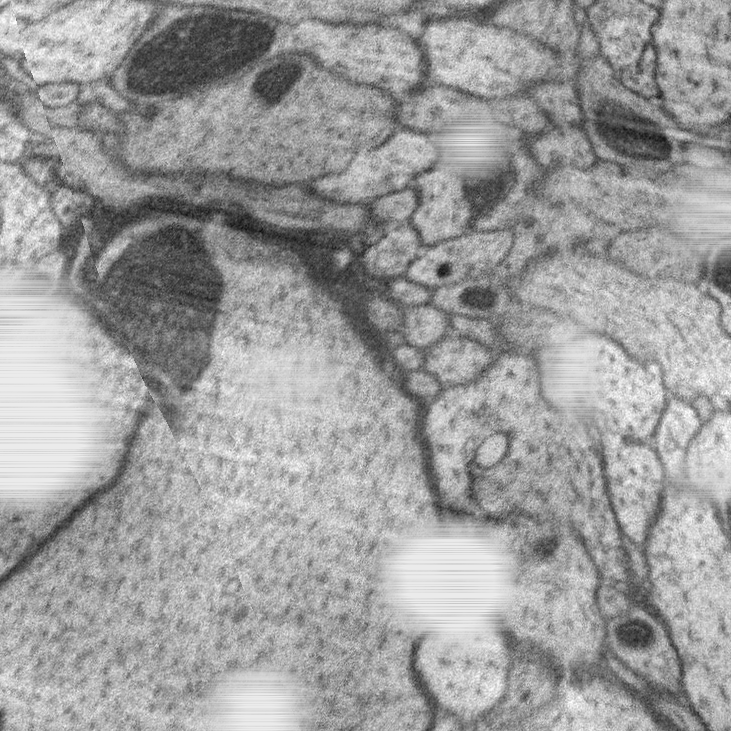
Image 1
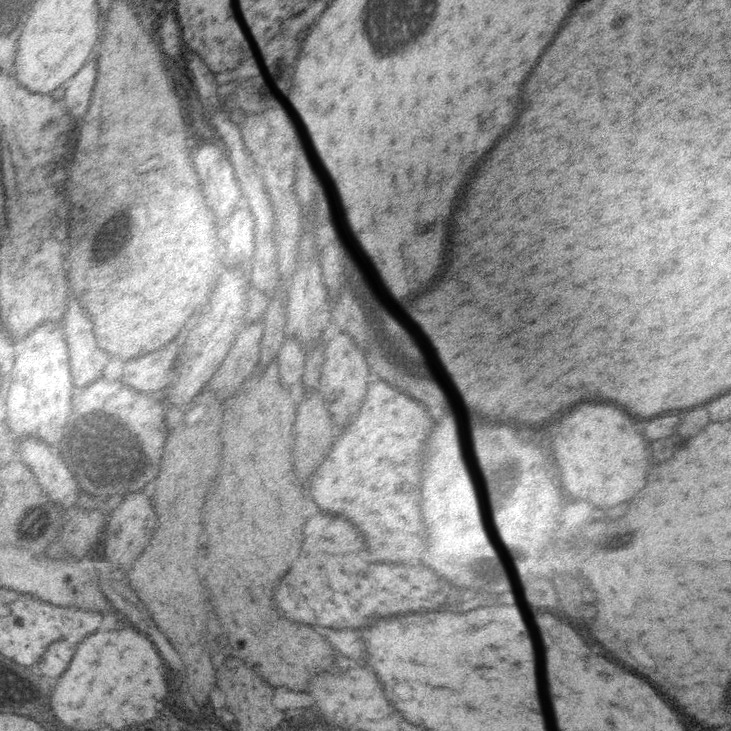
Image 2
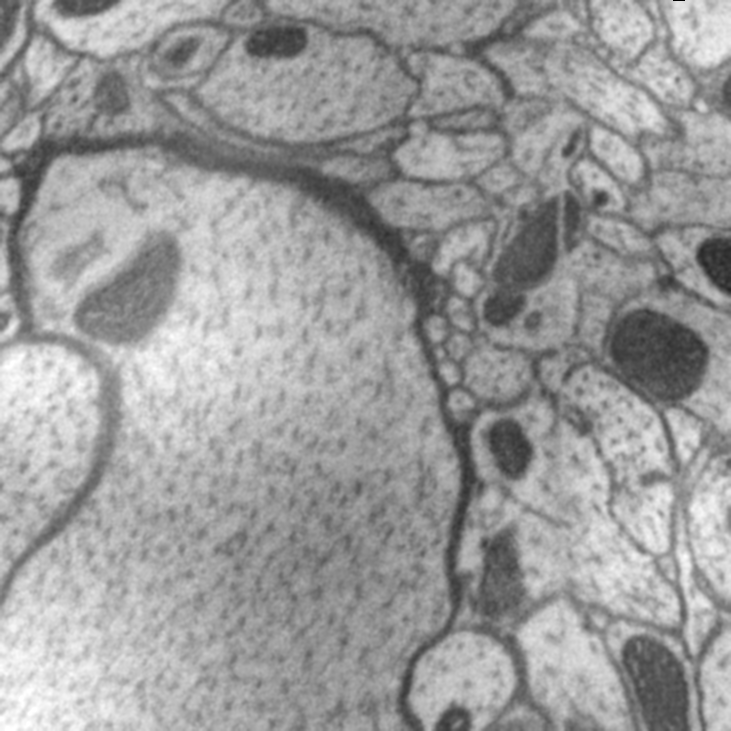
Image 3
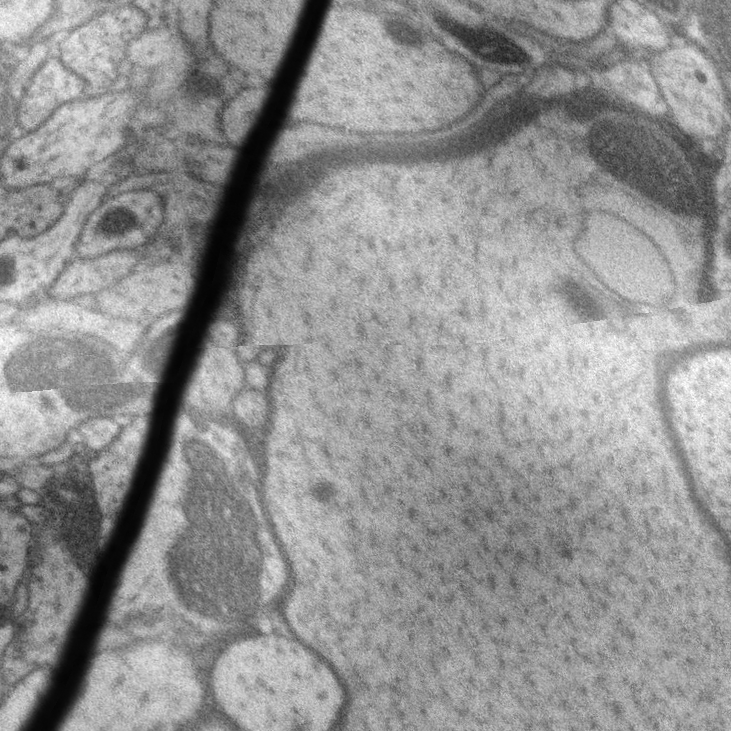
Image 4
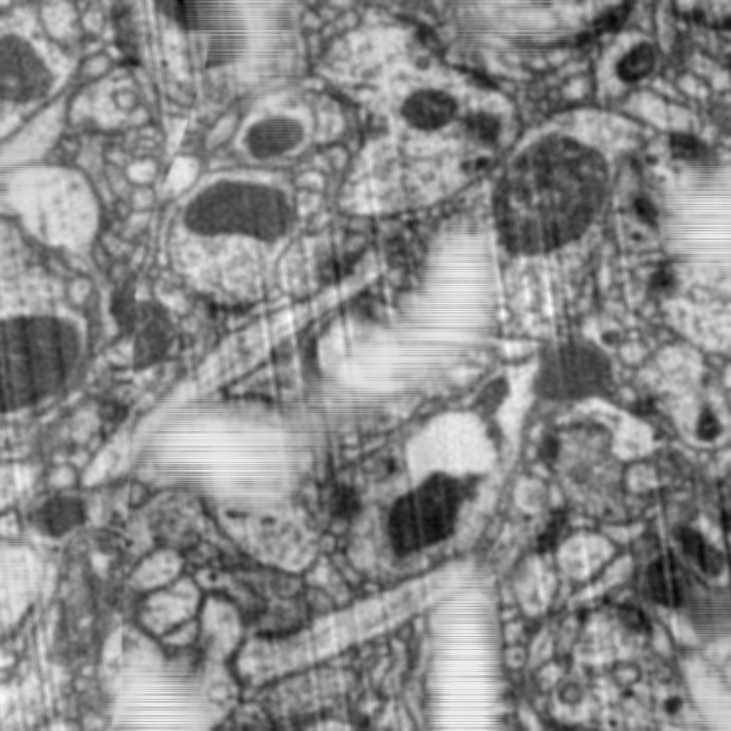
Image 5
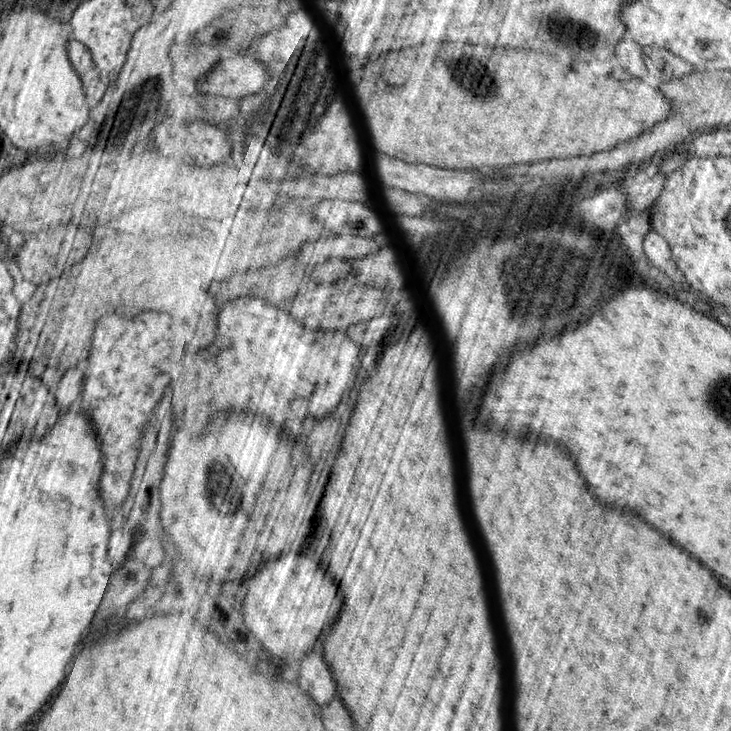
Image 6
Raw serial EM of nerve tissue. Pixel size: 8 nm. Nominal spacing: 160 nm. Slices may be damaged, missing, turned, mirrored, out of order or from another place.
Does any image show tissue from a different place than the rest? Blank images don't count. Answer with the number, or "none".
5

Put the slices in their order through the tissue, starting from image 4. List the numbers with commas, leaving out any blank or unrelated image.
4, 3, 1, 6, 2

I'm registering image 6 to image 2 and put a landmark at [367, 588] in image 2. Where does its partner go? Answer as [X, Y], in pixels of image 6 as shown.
[145, 370]

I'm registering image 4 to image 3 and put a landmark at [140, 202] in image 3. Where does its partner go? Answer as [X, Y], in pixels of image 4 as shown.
[559, 200]

